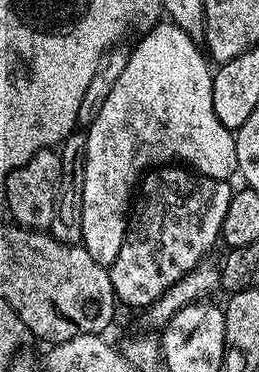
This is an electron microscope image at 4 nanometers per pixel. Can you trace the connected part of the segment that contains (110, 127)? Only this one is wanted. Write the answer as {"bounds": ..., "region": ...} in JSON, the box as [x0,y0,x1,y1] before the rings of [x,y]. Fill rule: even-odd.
{"bounds":[81,21,239,268],"region":[[[170,21],[156,22],[144,35],[147,36],[136,47],[130,48],[131,56],[125,65],[125,70],[121,73],[121,77],[117,77],[117,85],[113,85],[109,97],[105,97],[105,105],[101,105],[101,113],[97,113],[97,117],[86,128],[87,132],[85,132],[87,149],[81,160],[83,177],[83,208],[81,209],[83,242],[81,246],[89,253],[89,257],[93,257],[93,261],[97,261],[97,265],[106,268],[110,268],[111,263],[117,261],[117,253],[121,253],[121,241],[125,241],[129,212],[133,206],[133,196],[136,194],[137,184],[140,182],[141,176],[148,169],[154,168],[156,165],[167,165],[172,161],[182,161],[188,168],[198,171],[201,175],[225,180],[230,180],[231,174],[234,176],[239,170],[234,134],[225,125],[221,125],[221,121],[217,121],[217,113],[213,113],[213,67],[208,56],[201,50],[200,44],[191,39],[189,33],[185,33],[176,23]]]}

